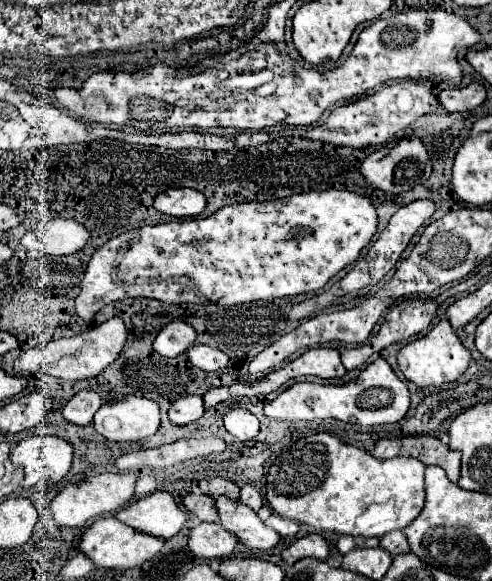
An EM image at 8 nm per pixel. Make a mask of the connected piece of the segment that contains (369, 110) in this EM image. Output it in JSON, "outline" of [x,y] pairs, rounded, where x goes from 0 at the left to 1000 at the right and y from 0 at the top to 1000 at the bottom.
{"outline":[[[825,138],[825,141],[785,148],[772,158],[752,162],[715,179],[687,182],[659,213],[618,225],[618,238],[671,244],[679,251],[715,251],[715,255],[776,251],[776,248],[793,244],[809,224],[833,217],[854,200],[878,196],[886,186],[890,186],[890,172],[874,151],[866,151],[862,145]]]}

